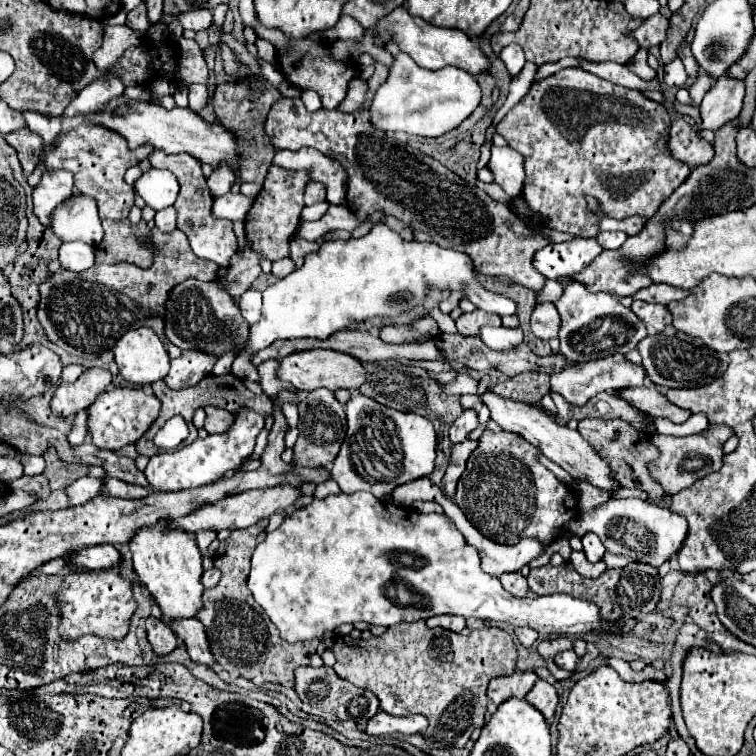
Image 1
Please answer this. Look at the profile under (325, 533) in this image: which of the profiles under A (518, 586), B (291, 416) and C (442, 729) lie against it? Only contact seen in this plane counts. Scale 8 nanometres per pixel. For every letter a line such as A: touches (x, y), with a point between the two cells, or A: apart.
A: touches (509, 592)
B: apart
C: touches (405, 622)

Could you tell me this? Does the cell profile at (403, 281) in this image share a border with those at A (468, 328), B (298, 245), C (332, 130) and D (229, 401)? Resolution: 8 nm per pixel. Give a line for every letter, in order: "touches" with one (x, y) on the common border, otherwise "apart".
A: touches (489, 312)
B: touches (308, 255)
C: touches (453, 250)
D: touches (237, 376)

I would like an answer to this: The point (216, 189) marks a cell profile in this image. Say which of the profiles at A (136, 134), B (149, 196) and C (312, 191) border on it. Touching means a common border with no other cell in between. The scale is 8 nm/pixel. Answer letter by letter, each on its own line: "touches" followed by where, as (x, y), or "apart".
A: touches (226, 163)
B: apart
C: apart

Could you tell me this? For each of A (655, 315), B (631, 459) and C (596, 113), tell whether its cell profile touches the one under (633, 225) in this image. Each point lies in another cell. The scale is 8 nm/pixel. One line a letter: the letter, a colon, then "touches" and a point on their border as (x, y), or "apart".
A: apart
B: apart
C: touches (619, 218)

